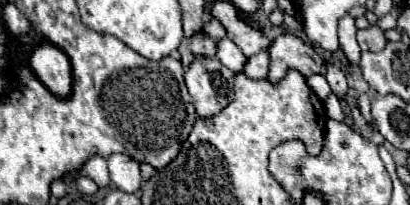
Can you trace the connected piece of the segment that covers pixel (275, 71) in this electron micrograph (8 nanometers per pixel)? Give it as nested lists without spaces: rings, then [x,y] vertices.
[[[281,34],[277,36],[271,46],[267,48],[269,52],[269,82],[277,84],[289,70],[301,72],[305,78],[313,74],[325,74],[325,62],[323,58],[315,52],[315,48],[295,34]]]

